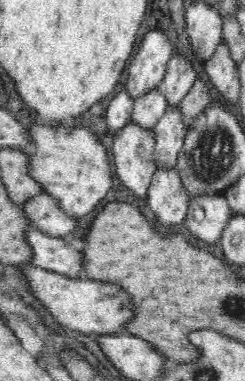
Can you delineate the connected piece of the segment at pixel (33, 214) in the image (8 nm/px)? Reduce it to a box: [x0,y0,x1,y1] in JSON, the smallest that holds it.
[20,192,78,237]

